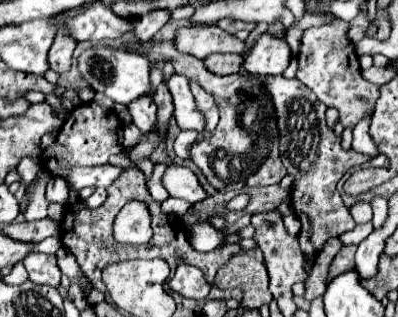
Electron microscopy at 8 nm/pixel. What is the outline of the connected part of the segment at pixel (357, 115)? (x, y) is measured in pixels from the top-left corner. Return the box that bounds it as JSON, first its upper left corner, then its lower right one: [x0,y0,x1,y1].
[297,19,379,127]

